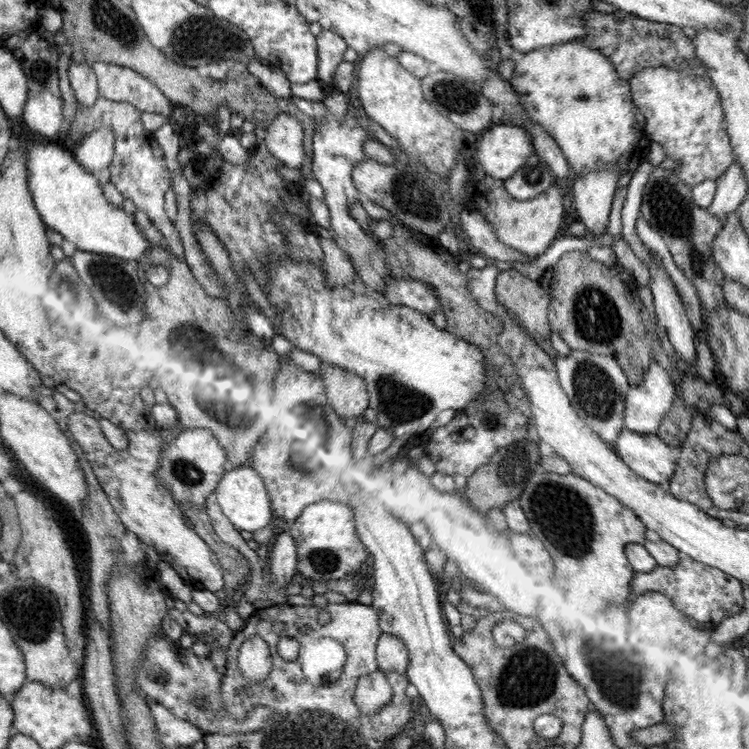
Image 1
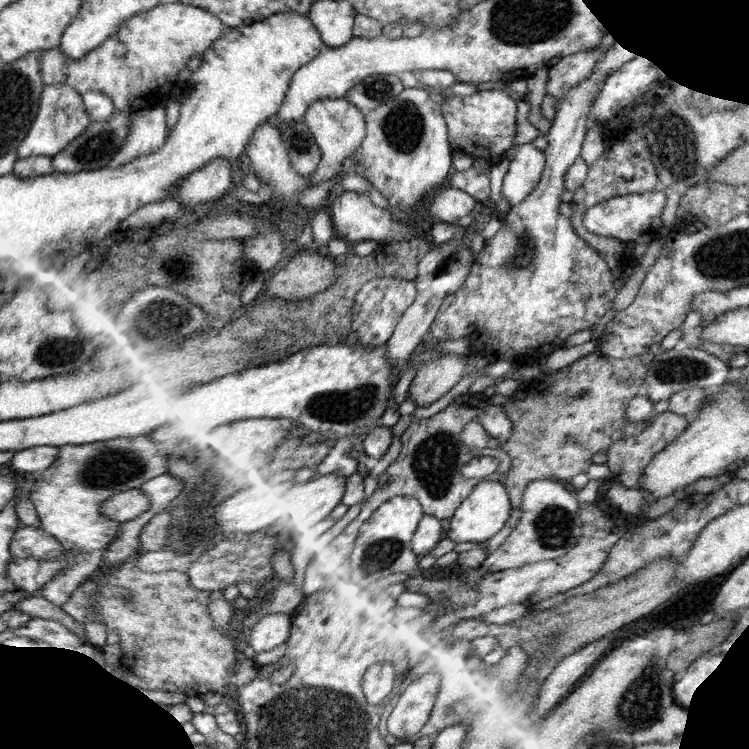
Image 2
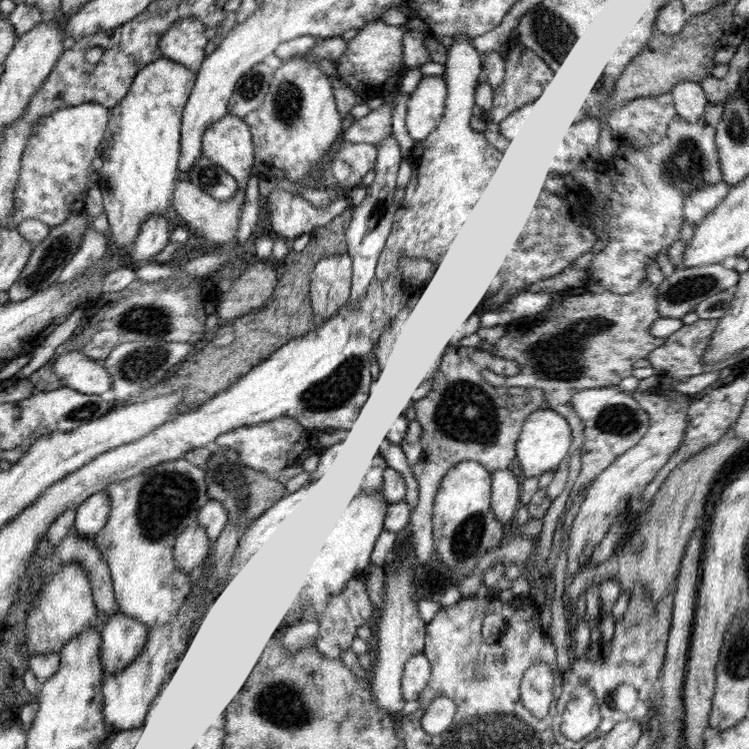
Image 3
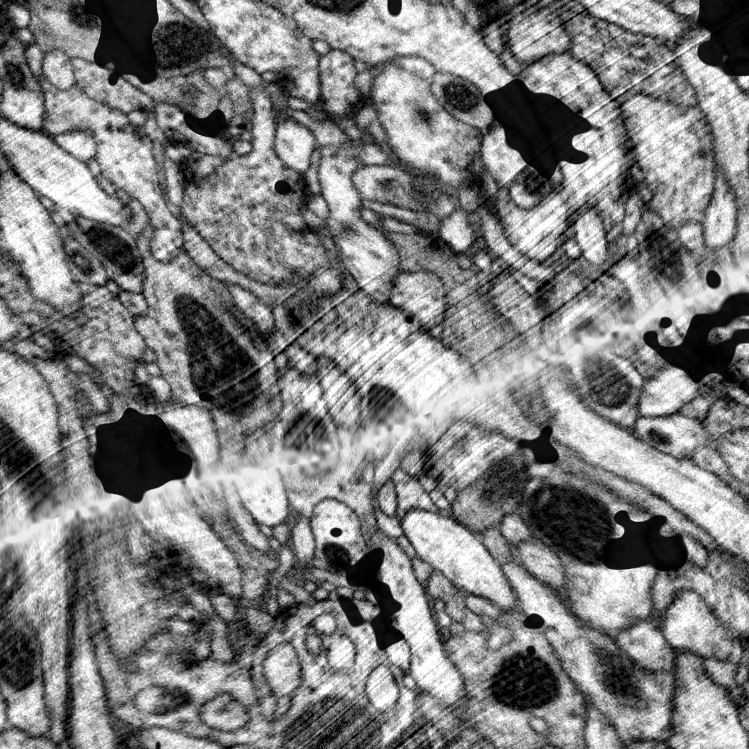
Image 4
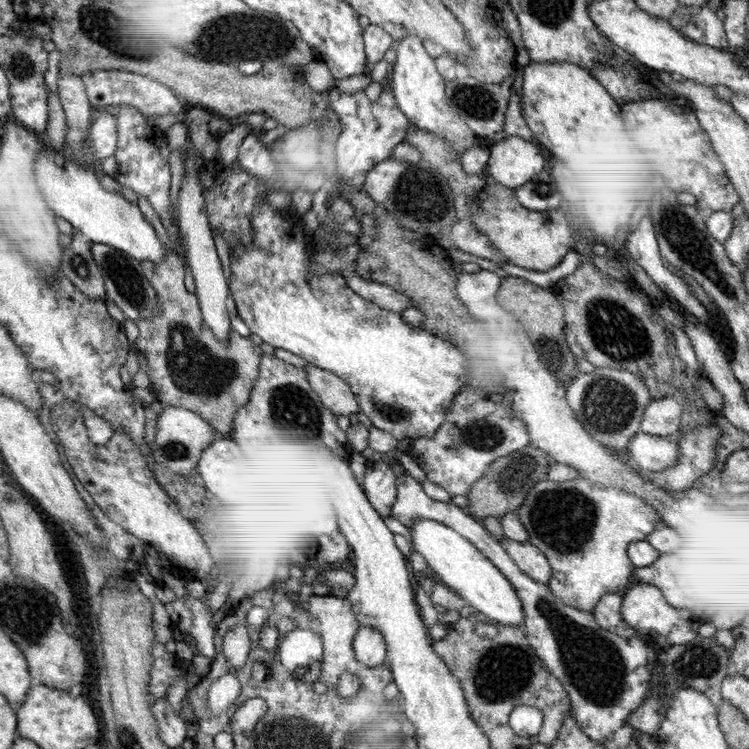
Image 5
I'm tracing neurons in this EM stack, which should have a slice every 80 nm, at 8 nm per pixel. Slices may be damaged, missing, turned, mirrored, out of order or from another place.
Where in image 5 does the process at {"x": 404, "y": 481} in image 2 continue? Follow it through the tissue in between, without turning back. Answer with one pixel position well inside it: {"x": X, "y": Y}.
{"x": 289, "y": 415}

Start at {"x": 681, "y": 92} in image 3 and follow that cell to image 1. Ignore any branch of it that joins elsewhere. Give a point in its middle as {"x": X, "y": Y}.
{"x": 86, "y": 87}

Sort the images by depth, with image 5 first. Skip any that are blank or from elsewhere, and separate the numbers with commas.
5, 1, 4, 3, 2

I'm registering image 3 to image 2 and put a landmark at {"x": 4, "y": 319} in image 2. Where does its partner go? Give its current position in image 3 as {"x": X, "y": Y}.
{"x": 11, "y": 407}

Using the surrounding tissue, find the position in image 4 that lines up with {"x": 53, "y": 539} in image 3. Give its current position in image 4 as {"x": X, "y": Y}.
{"x": 703, "y": 567}

